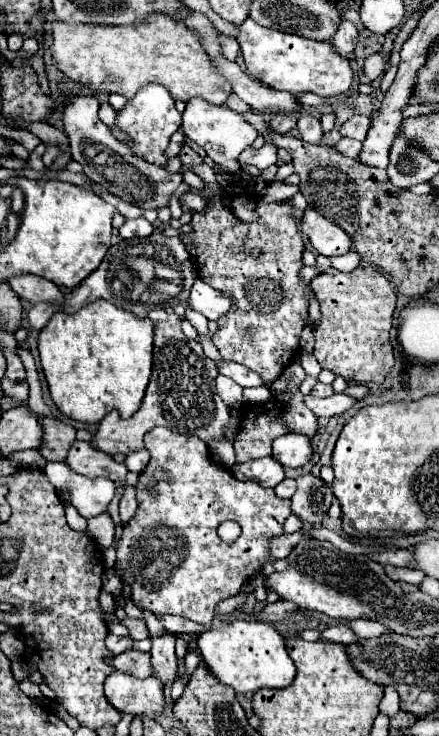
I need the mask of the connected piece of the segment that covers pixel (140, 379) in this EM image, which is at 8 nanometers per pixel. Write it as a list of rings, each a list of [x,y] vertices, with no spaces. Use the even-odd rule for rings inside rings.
[[[98,299],[72,315],[54,313],[38,341],[52,401],[64,415],[96,423],[112,409],[118,409],[124,419],[140,409],[152,371],[154,323],[148,317],[136,317]]]

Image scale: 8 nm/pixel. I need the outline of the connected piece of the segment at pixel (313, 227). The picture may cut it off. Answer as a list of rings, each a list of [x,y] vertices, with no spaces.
[[[308,209],[304,213],[300,229],[308,235],[310,243],[320,255],[334,257],[334,255],[344,255],[352,249],[352,237],[314,209]]]

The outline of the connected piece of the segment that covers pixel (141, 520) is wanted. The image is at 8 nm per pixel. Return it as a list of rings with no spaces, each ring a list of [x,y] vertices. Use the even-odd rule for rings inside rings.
[[[154,427],[144,435],[144,445],[150,451],[150,463],[136,483],[138,511],[124,525],[122,539],[118,543],[118,565],[124,571],[124,577],[132,585],[132,601],[144,609],[150,609],[156,615],[172,613],[186,617],[190,621],[210,625],[214,619],[214,609],[220,601],[240,593],[242,583],[248,581],[256,569],[262,567],[268,555],[268,537],[284,533],[282,525],[290,511],[290,499],[278,499],[274,489],[260,487],[252,481],[236,479],[230,469],[214,463],[210,449],[204,441],[190,435],[172,433],[166,427]],[[156,469],[166,469],[170,481],[156,483],[156,497],[150,493],[150,481]],[[232,519],[242,527],[242,535],[234,543],[224,543],[216,529],[222,521]]]

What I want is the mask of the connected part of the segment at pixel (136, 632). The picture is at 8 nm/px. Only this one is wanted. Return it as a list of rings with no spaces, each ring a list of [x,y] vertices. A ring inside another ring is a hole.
[[[126,617],[122,621],[126,627],[128,627],[128,633],[134,641],[138,639],[144,639],[144,627],[146,627],[146,621],[144,619],[134,619],[134,617]]]

